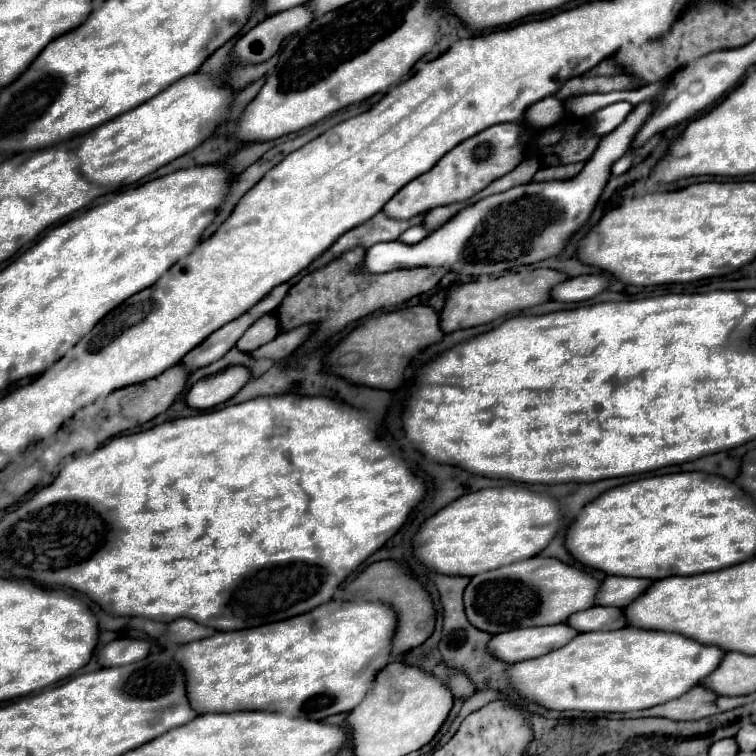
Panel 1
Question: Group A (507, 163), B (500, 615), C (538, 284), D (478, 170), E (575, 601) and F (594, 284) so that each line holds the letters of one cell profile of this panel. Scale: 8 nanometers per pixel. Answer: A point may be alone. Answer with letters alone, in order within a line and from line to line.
A D
B E
C
F

